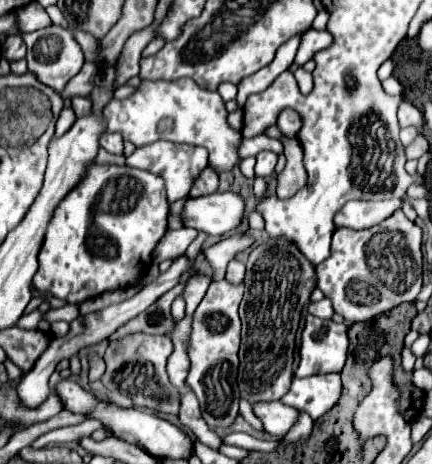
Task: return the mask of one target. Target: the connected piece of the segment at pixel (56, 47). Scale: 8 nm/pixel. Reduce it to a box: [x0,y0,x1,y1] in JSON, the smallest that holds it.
[22,24,84,92]

